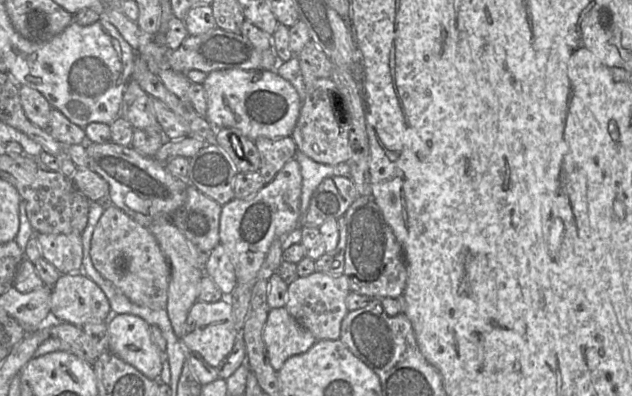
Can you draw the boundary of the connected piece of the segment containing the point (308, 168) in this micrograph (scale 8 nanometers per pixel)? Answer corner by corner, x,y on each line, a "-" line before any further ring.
297,151
295,159
297,160
302,176
301,193
301,225
304,226
304,216
307,213
309,202
313,192
319,184
325,179
333,176
343,176
350,178
350,166
347,163
337,165
327,165
315,162
308,156

